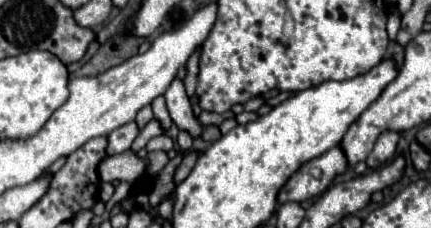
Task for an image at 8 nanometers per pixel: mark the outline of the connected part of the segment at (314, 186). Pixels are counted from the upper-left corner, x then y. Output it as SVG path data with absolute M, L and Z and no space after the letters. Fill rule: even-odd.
M337 144L323 156L317 156L299 168L281 188L279 202L307 202L311 198L317 198L331 186L335 176L343 174L347 168L347 156Z

